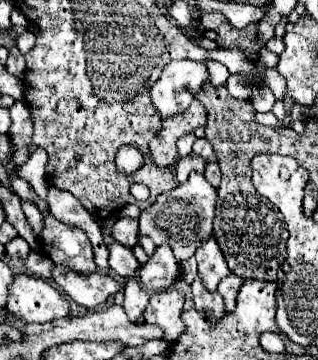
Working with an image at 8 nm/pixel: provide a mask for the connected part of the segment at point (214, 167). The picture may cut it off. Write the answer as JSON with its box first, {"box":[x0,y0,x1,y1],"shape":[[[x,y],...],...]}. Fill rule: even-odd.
{"box":[205,163,221,189],"shape":[[[207,163],[207,167],[205,167],[205,177],[207,177],[207,181],[217,189],[217,187],[219,187],[219,181],[221,181],[219,165],[217,165],[217,163]]]}

